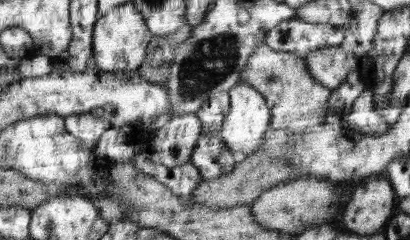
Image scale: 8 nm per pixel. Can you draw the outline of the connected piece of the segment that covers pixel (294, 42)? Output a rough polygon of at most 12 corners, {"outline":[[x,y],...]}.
{"outline":[[294,17],[267,33],[269,49],[304,57],[340,45],[344,30]]}

